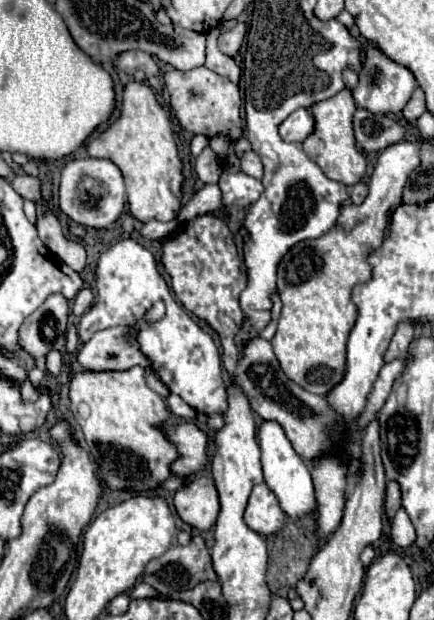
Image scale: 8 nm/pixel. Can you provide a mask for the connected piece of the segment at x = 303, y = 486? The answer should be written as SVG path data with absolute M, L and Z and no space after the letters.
M262 421L262 425L258 427L258 443L262 449L264 481L274 491L274 495L278 497L282 511L292 519L300 519L304 515L314 515L318 509L318 503L314 497L310 469L302 461L302 457L294 451L288 437L282 433L282 427L274 421Z

